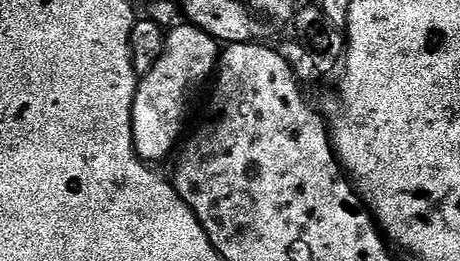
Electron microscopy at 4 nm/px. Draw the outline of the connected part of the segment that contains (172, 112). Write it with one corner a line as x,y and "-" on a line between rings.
181,24
165,33
164,47
154,68
137,81
132,105
134,148
143,162
160,164
156,162
162,161
172,149
177,149
184,121
188,118
188,93
199,82
207,83
213,77
217,61
217,42
197,26

